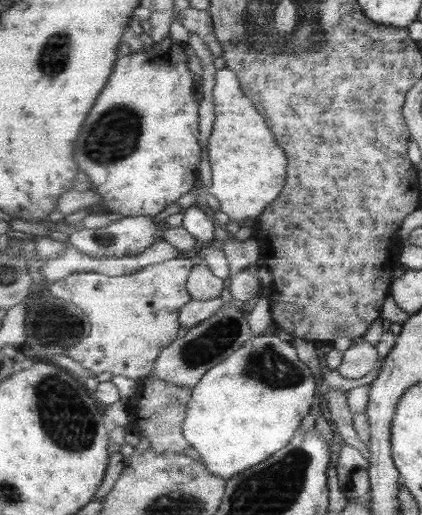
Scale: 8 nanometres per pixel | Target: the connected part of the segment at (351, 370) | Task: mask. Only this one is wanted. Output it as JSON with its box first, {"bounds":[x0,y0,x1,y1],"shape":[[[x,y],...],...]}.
{"bounds":[338,337,382,379],"shape":[[[363,337],[344,352],[344,361],[338,372],[349,379],[361,379],[377,370],[382,359],[378,346]]]}

